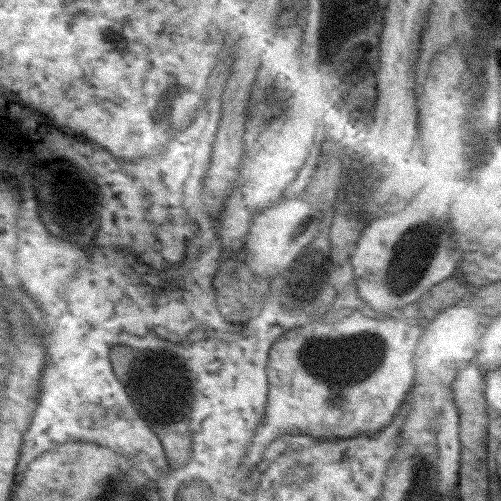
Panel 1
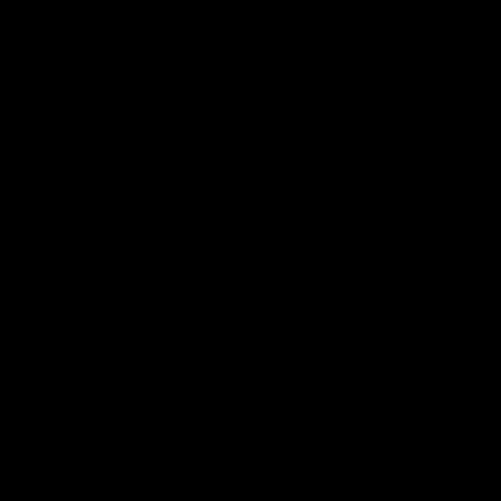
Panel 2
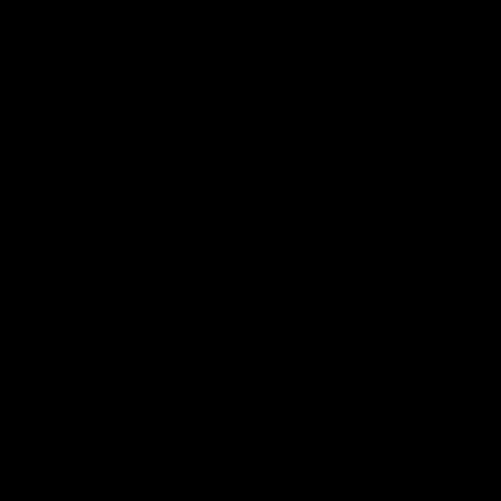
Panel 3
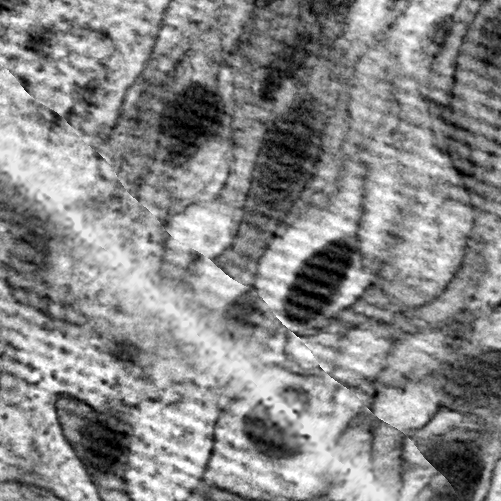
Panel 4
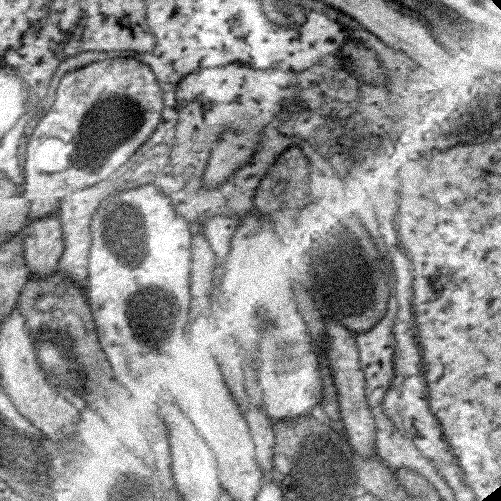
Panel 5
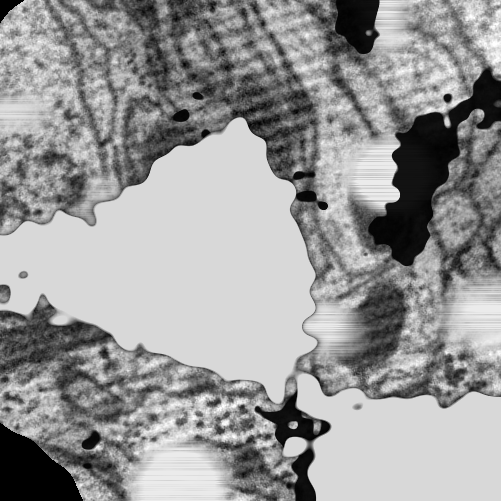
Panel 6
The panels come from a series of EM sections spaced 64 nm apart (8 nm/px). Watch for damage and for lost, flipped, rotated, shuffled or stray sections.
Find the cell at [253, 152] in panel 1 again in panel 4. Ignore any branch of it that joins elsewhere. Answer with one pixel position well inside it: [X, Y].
[189, 178]

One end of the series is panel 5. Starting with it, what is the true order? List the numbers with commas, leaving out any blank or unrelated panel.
5, 6, 4, 1

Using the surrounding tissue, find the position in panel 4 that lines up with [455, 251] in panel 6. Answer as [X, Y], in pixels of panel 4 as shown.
[348, 371]

